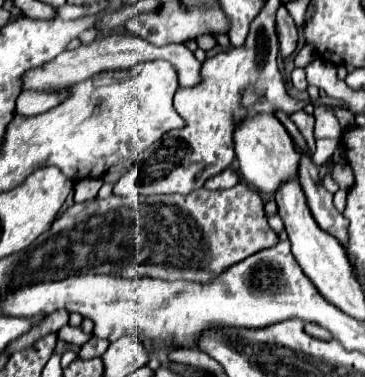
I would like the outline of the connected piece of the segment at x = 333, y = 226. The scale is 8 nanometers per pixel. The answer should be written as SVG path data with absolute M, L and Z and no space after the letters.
M277 110L275 116L287 128L289 136L293 138L293 144L295 144L297 152L301 154L299 182L303 186L303 192L307 196L307 204L309 204L309 208L311 208L311 212L315 216L315 222L319 224L319 228L329 232L333 238L337 238L347 248L347 238L349 238L347 218L335 210L333 194L325 190L325 186L321 182L321 176L319 176L319 166L311 160L311 154L307 150L307 144L305 144L303 136L299 134L297 126L291 122L291 118L285 112Z

